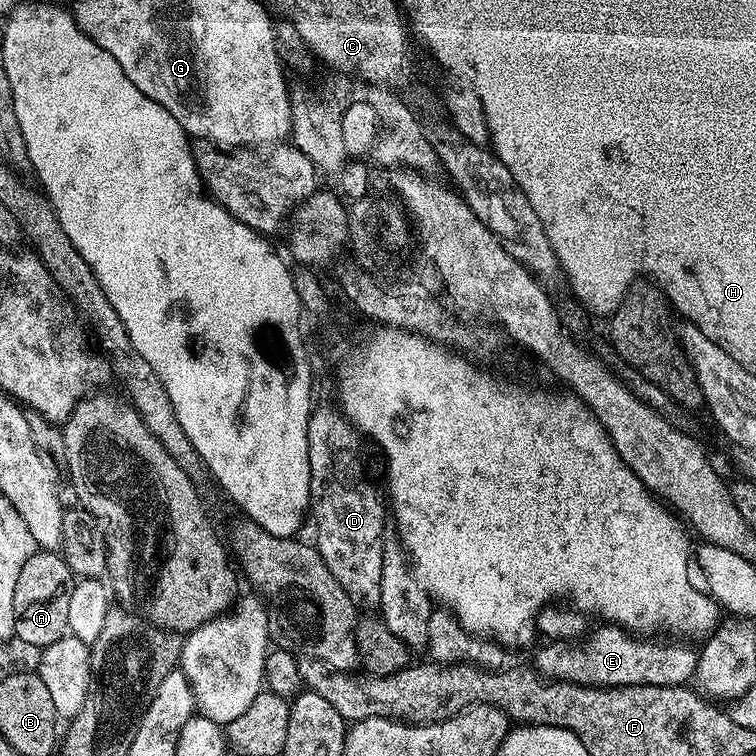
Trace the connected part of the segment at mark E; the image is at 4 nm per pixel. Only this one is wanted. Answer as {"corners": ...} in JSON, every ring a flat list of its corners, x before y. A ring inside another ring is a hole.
{"corners":[[605,623,603,627,597,636,589,635,577,642,548,642,536,652,536,671,549,680,566,680,591,688,687,685,695,677,698,652,688,645,691,643,655,644,648,640,652,638,641,638,615,624]]}

